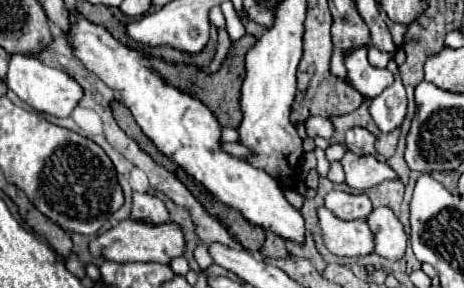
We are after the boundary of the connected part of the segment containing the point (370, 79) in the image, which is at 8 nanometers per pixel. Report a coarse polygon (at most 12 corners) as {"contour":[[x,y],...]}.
{"contour":[[368,45],[346,51],[346,83],[366,99],[394,83],[386,67],[370,65]]}

